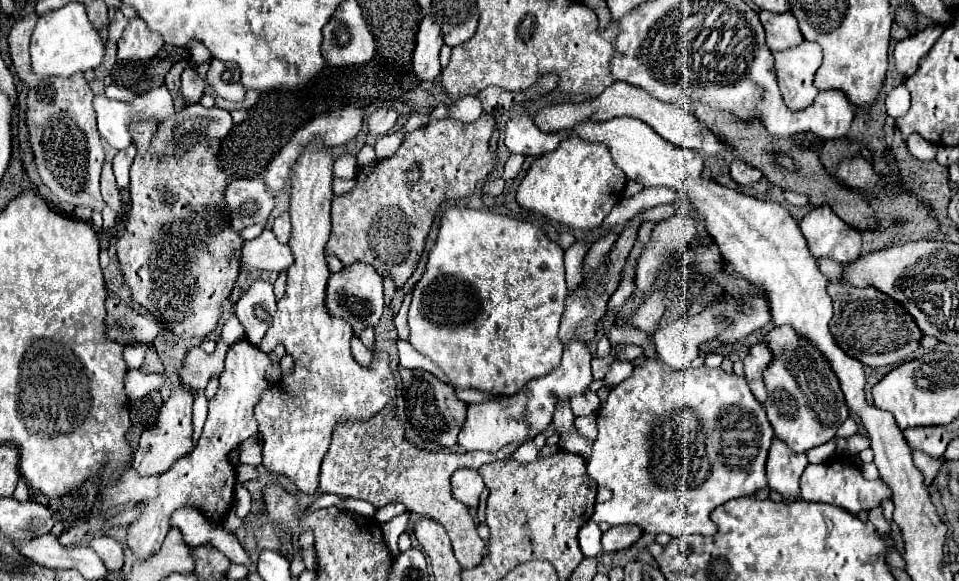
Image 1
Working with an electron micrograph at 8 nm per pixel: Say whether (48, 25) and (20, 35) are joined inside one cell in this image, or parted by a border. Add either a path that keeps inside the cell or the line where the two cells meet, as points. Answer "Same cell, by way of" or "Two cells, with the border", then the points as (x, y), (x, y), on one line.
Two cells, with the border (40, 17), (30, 41), (32, 69), (41, 76), (69, 77), (76, 73), (83, 73)

